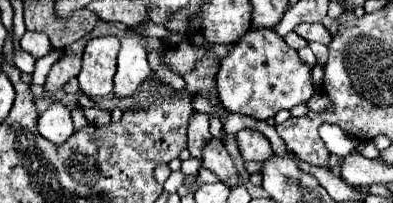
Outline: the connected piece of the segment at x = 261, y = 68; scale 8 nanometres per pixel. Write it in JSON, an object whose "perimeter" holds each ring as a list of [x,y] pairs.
{"perimeter":[[[249,30],[221,60],[217,74],[217,90],[221,104],[229,112],[267,120],[279,110],[289,110],[297,104],[307,102],[315,88],[309,78],[311,68],[301,62],[297,50],[289,48],[275,30]]]}

